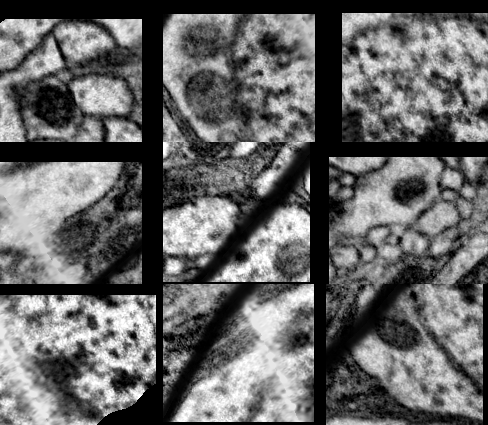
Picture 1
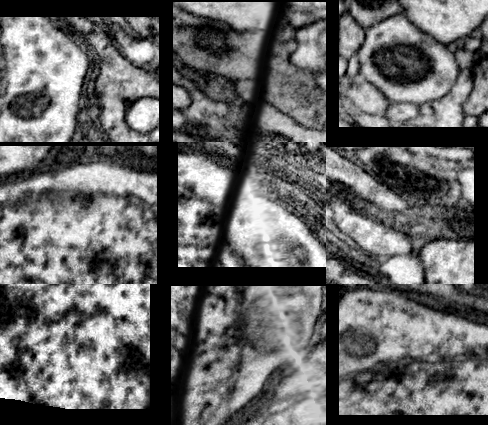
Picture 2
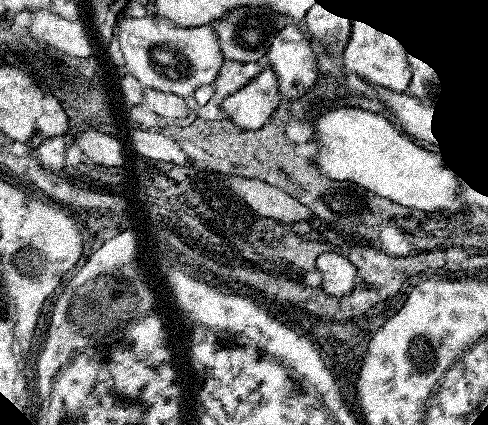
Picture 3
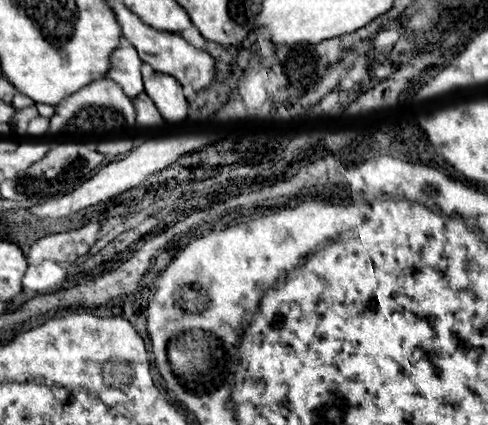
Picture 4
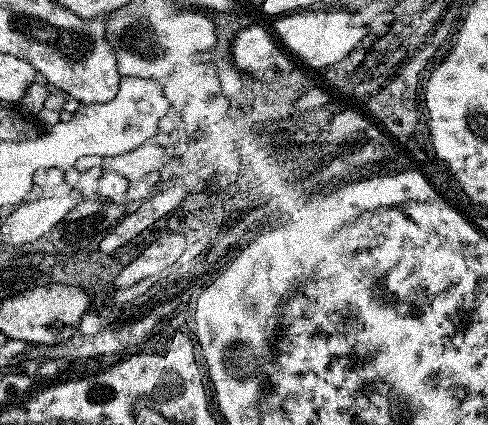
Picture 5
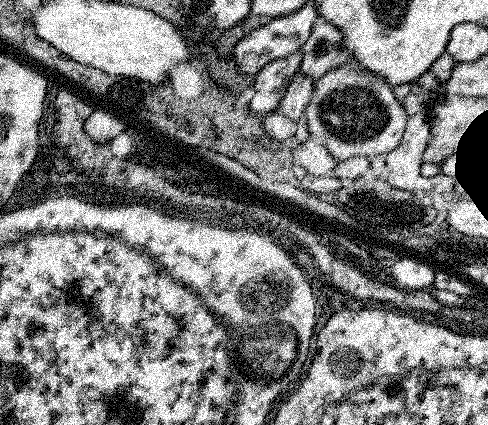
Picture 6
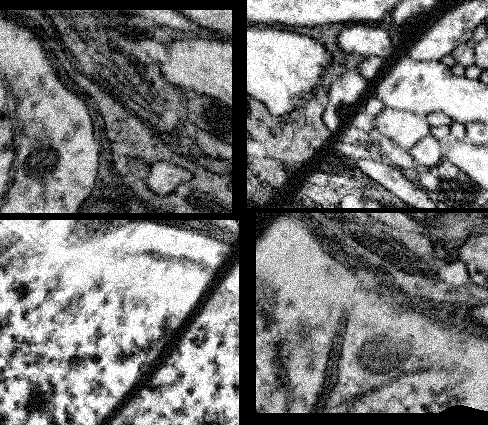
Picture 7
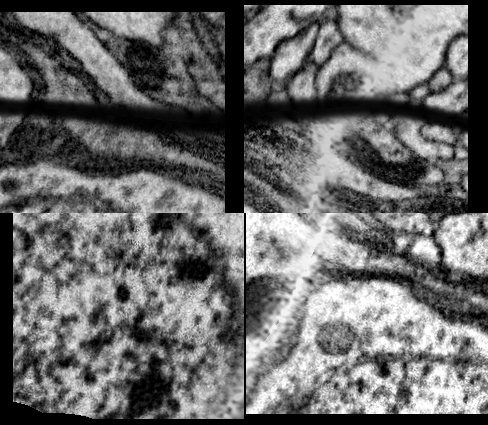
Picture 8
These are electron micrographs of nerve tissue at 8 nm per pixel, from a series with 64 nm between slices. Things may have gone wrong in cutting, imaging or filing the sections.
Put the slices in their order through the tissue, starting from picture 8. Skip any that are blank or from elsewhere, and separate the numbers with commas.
8, 4, 6, 2, 3, 1, 5, 7

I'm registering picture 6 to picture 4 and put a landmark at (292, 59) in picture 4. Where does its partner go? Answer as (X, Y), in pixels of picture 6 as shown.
(134, 85)

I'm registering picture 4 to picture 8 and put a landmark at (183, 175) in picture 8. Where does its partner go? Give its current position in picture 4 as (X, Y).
(268, 209)

